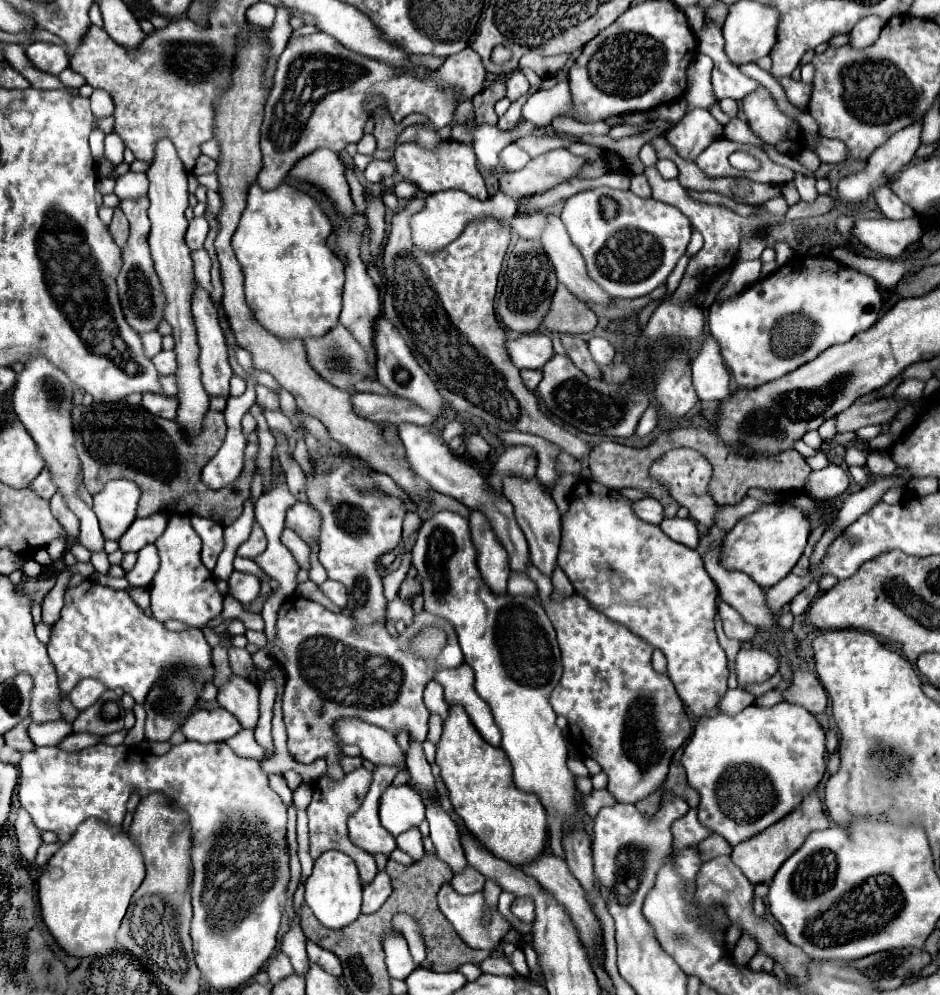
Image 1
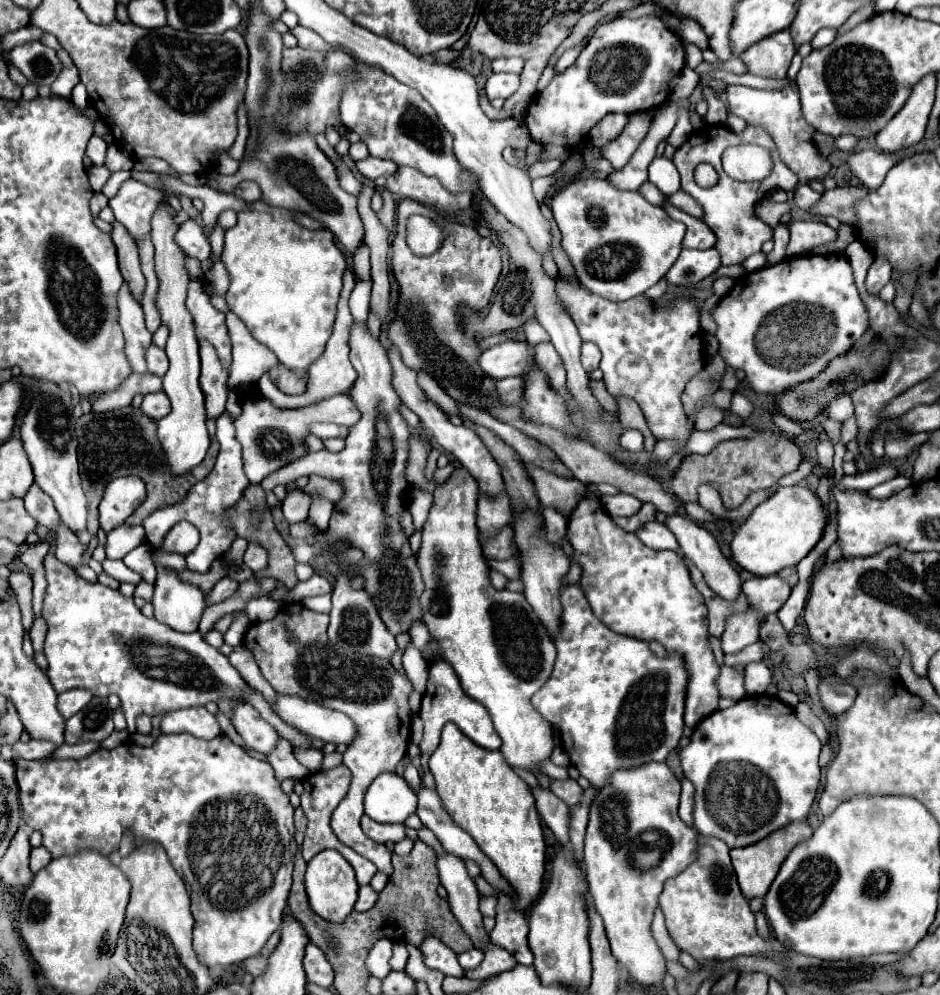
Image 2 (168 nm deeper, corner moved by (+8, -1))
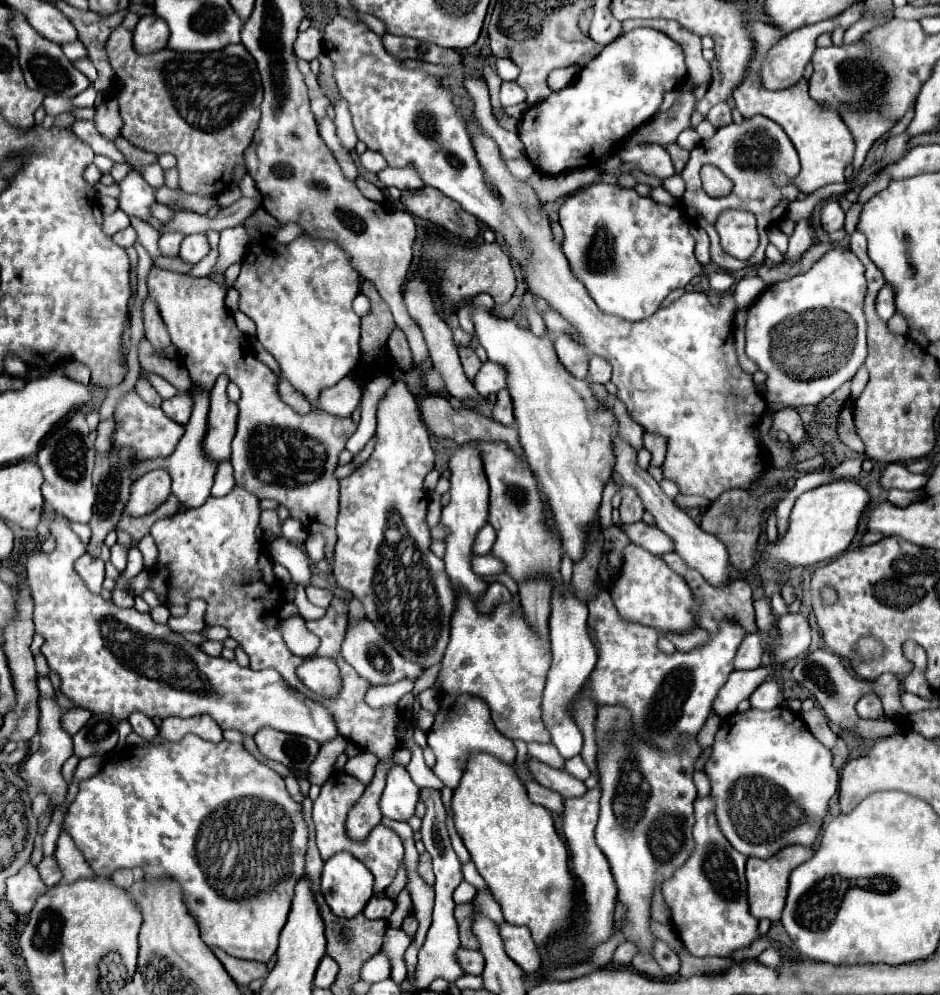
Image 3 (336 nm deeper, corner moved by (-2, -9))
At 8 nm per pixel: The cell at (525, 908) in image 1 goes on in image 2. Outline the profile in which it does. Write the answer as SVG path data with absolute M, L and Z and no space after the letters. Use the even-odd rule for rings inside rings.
M498 895L498 905L496 905L496 927L490 933L490 939L508 949L518 963L522 965L532 965L534 957L528 949L528 919L526 913L520 911L514 901L506 895Z

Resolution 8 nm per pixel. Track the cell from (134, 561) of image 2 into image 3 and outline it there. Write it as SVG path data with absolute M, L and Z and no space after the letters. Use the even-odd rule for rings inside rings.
M132 545L130 553L128 553L128 567L126 567L124 573L126 573L128 577L134 577L134 575L138 575L142 569L144 569L142 553L137 545Z

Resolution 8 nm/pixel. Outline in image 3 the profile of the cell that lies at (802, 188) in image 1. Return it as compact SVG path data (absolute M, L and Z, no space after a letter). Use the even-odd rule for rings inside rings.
M828 201L824 203L822 207L822 227L824 231L832 233L832 231L838 231L844 227L844 211L842 207L836 203L836 201Z

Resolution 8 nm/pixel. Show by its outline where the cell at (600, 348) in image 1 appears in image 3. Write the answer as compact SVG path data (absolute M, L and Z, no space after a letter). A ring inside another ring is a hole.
M590 357L590 373L588 373L588 379L592 379L594 383L600 383L600 385L606 385L610 381L610 375L612 375L612 367L604 359Z

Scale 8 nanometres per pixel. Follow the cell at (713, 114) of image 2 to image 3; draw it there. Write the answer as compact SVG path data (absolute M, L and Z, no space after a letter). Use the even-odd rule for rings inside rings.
M718 103L708 111L706 119L718 129L718 127L724 127L724 125L732 123L732 111L730 111L728 103Z

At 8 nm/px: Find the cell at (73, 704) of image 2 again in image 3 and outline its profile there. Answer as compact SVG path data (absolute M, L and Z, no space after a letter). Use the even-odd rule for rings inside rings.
M70 709L62 715L62 729L68 733L68 735L74 735L78 733L78 729L82 729L82 725L86 725L86 721L92 717L92 713L88 709Z

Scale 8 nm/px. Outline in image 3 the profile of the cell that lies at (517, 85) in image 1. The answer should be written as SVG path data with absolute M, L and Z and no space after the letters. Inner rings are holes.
M504 81L502 89L500 89L500 103L502 103L502 107L518 105L522 101L526 101L526 93L522 93L522 87L518 87L514 81Z

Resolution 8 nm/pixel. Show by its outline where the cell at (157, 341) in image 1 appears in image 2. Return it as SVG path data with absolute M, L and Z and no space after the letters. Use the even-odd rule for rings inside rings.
M124 283L118 293L118 309L120 309L120 327L126 339L126 357L136 373L146 371L144 353L148 345L152 345L152 333L144 327L142 307L130 297L130 289Z

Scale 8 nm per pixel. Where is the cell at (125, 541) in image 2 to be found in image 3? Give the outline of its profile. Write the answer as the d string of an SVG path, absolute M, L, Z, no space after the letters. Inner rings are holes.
M114 545L110 551L112 551L110 561L112 561L112 563L114 563L114 567L122 573L122 571L126 569L126 551L124 551L120 545Z

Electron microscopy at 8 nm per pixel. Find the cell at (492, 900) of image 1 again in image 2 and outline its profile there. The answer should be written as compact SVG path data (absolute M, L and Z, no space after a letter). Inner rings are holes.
M488 943L488 947L484 947L482 963L478 965L478 969L468 971L466 977L468 979L484 979L488 975L508 971L510 967L516 967L516 959L512 959L512 955L506 949L502 949L500 945Z

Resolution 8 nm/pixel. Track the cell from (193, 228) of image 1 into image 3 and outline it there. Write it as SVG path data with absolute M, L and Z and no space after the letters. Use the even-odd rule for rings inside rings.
M188 235L184 237L184 245L180 247L180 259L188 265L196 265L210 253L210 245L206 235Z

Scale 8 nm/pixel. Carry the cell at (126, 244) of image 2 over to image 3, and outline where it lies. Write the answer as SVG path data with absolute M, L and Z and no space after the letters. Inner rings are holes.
M150 297L144 301L144 331L146 331L146 339L154 345L156 353L166 357L164 349L170 345L170 337L158 313L158 307L154 305L154 301L150 301Z

